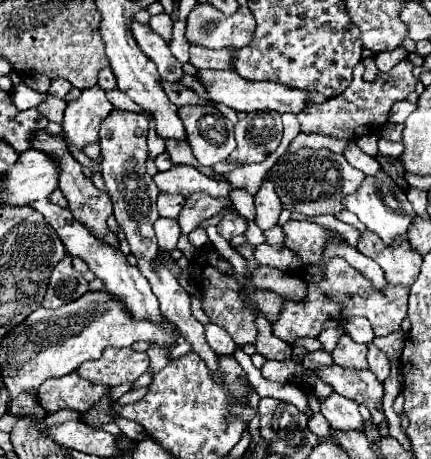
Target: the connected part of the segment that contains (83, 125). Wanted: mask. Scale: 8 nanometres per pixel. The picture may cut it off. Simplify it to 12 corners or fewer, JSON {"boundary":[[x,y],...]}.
{"boundary":[[98,85],[64,109],[68,141],[80,149],[100,139],[112,103]]}

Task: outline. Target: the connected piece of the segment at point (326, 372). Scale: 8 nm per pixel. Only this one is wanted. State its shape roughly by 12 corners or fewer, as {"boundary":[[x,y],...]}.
{"boundary":[[332,365],[314,373],[338,395],[366,405],[374,423],[380,409],[384,387],[372,371]]}

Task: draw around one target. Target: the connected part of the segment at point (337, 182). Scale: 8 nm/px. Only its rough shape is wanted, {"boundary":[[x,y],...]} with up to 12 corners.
{"boundary":[[328,149],[268,171],[288,211],[340,213],[364,173]]}

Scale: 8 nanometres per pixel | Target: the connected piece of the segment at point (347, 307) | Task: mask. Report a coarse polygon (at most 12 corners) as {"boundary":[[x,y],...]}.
{"boundary":[[344,259],[284,301],[272,333],[292,345],[324,321],[360,315],[376,337],[400,329],[408,289],[378,291]]}

